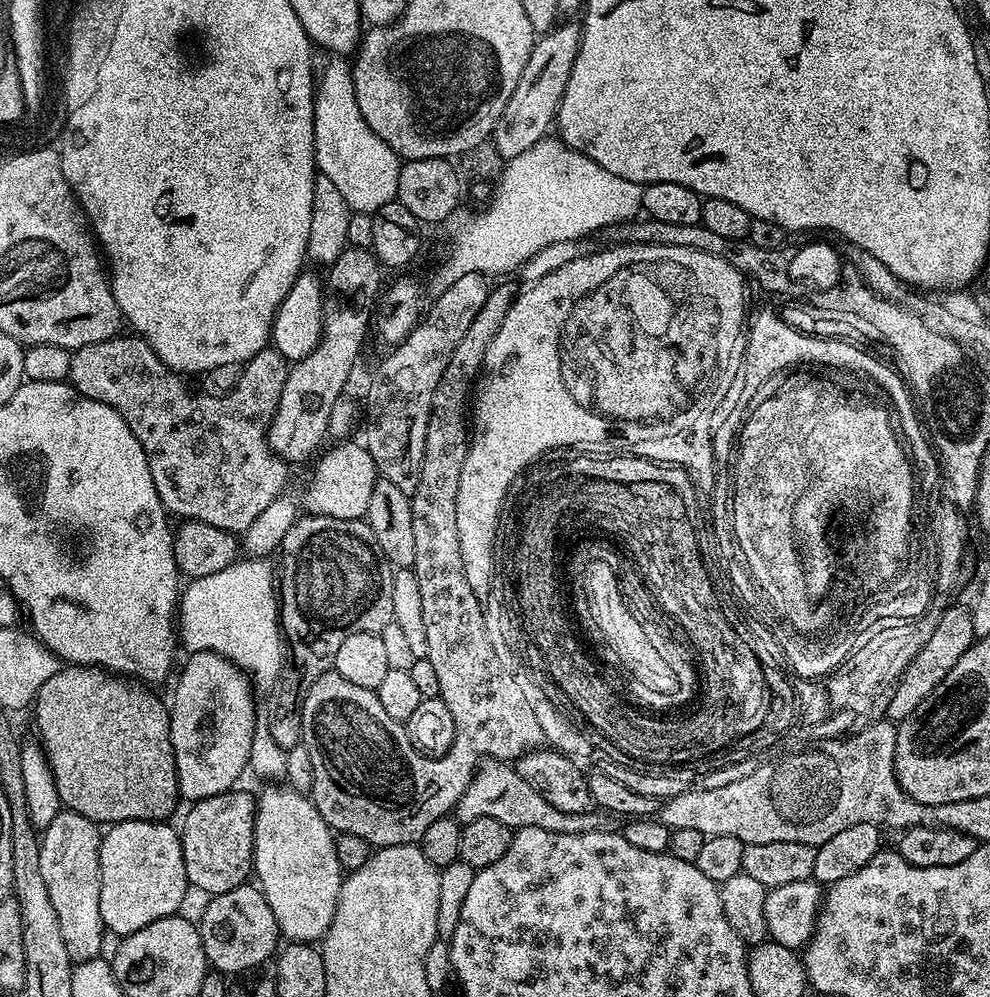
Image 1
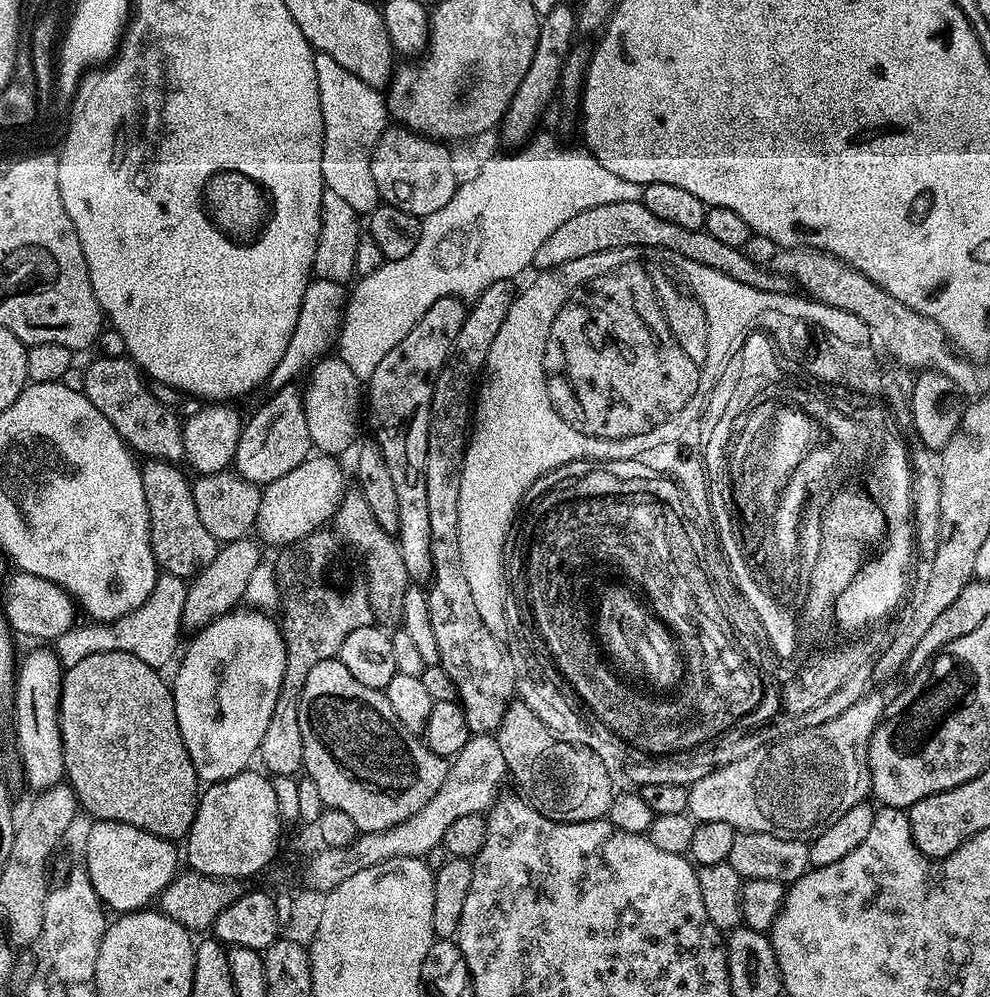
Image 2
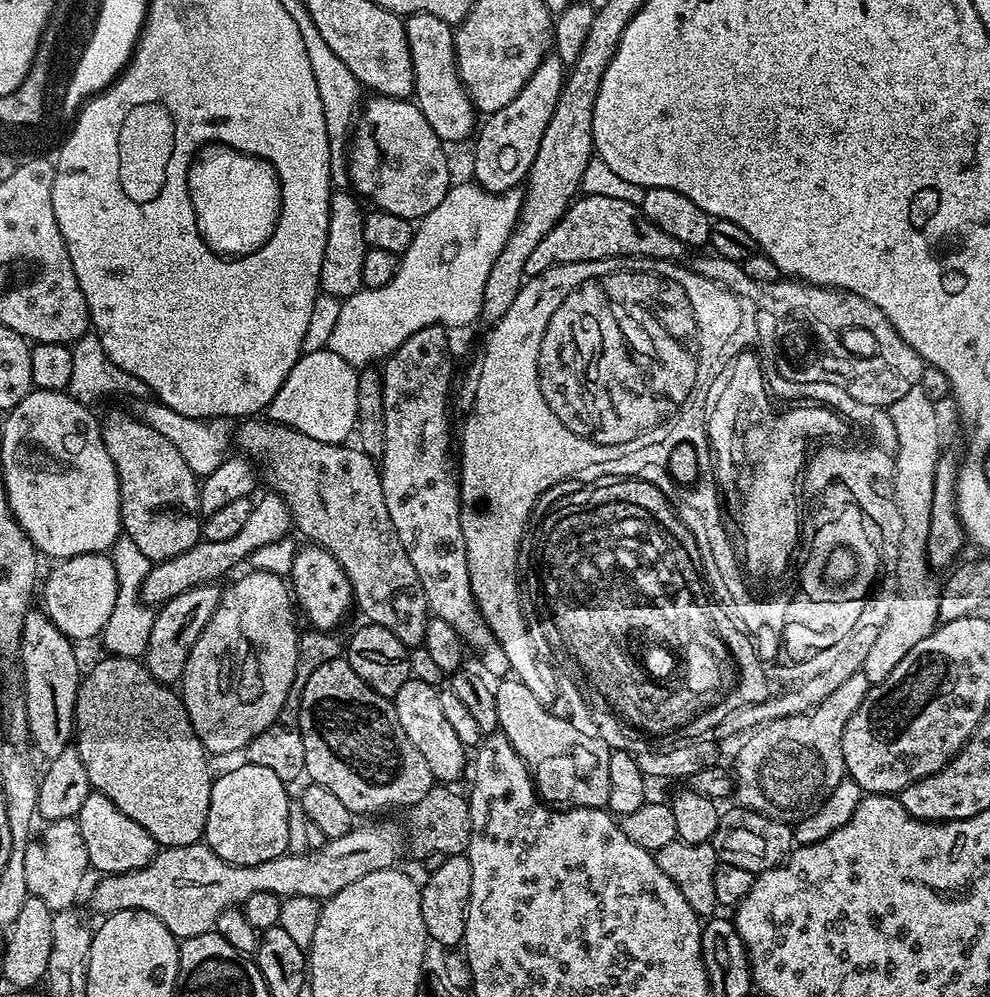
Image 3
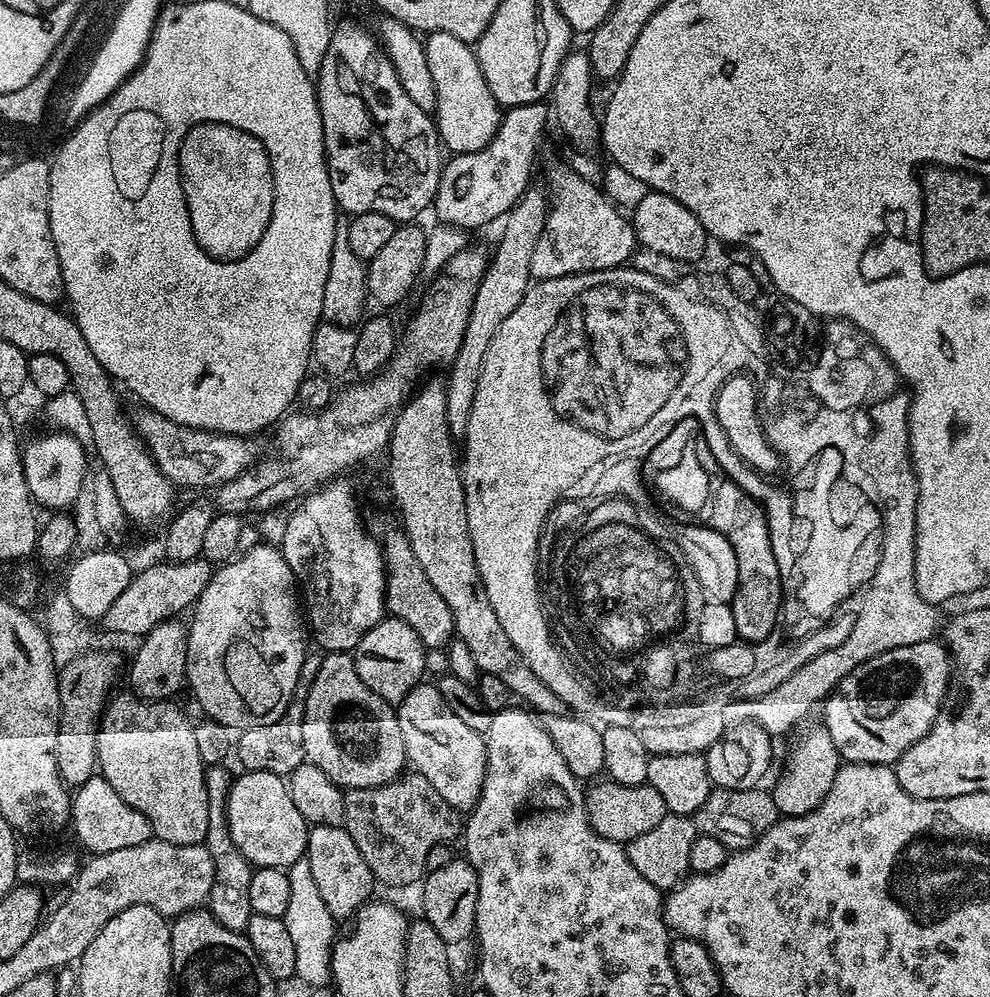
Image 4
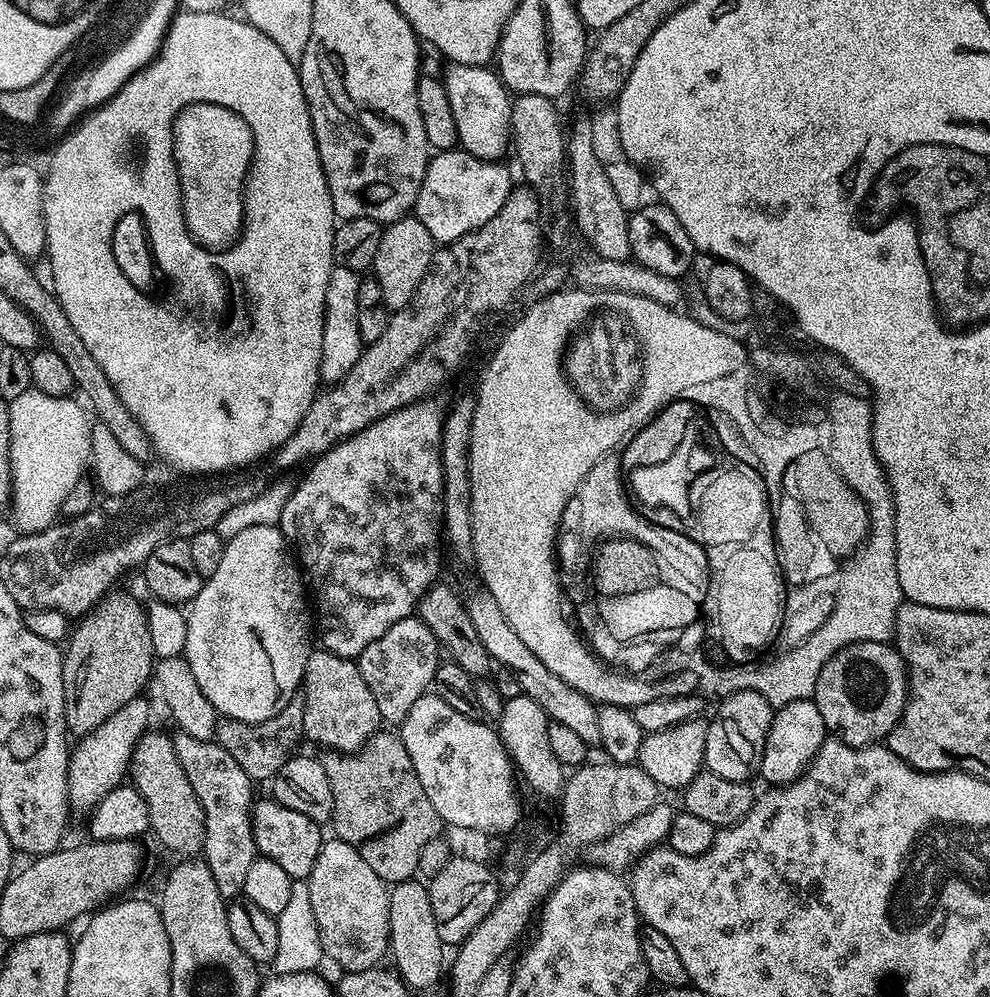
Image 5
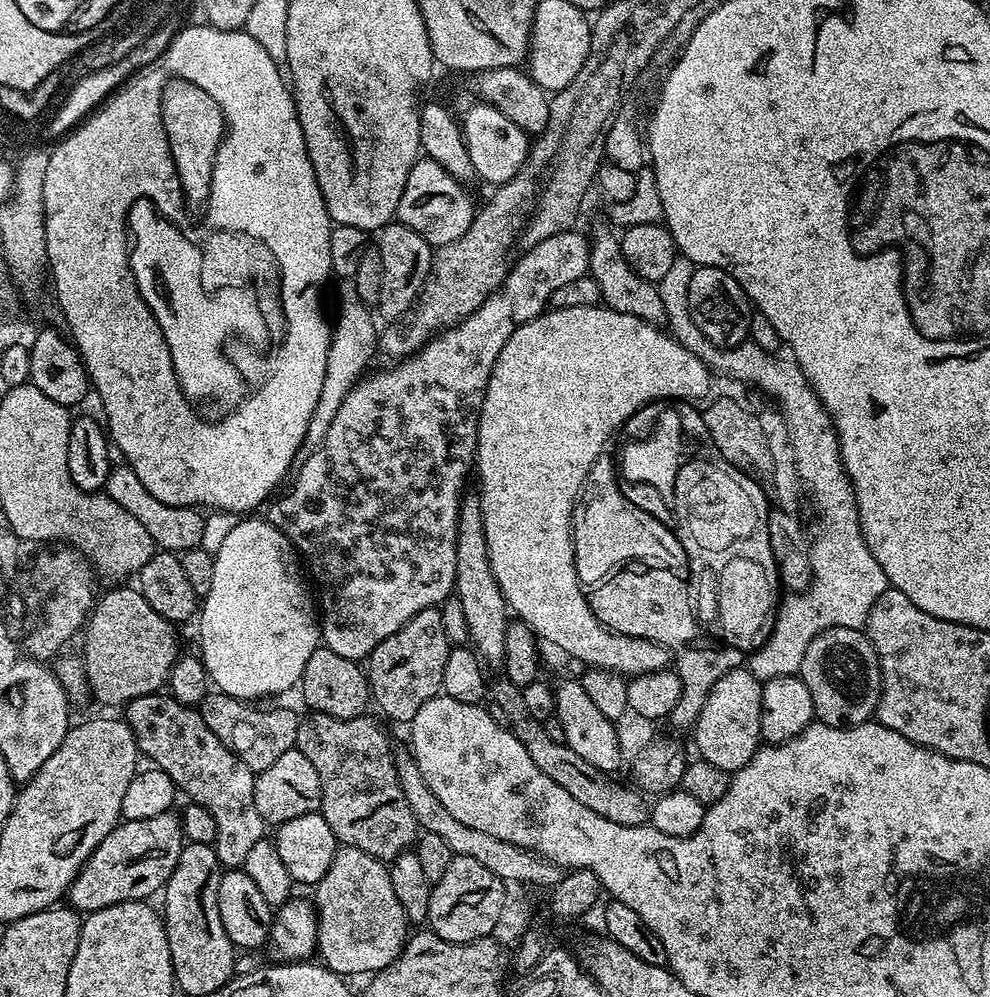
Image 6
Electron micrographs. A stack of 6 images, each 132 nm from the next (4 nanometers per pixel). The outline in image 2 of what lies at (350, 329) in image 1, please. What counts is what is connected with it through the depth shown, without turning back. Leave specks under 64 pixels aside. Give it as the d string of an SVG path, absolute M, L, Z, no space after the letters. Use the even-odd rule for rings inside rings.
M295 383L273 391L269 400L253 414L247 417L246 423L238 438L234 471L246 482L263 486L282 478L282 474L290 474L294 466L307 460L313 451L310 438L309 423L306 420L303 395L297 390Z

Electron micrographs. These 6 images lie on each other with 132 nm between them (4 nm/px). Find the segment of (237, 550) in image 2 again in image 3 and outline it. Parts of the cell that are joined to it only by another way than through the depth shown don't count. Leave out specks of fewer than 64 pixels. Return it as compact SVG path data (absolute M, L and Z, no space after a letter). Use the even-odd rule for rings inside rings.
M203 584L194 590L186 590L186 594L178 594L178 598L170 598L165 604L161 604L155 609L148 645L142 655L142 662L148 667L154 679L169 686L175 685L175 680L176 683L183 681L190 650L194 646L194 642L198 642L202 630L206 630L206 622L210 622L214 610L218 610L221 595L221 589L216 584Z

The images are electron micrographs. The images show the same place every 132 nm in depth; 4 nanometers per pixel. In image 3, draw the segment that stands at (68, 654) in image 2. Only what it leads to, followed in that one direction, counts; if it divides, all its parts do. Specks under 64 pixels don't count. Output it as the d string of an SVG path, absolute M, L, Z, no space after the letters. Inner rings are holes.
M121 536L116 540L110 550L110 555L118 578L119 592L116 595L114 608L107 620L104 631L101 632L100 638L103 647L105 649L107 647L106 650L111 655L137 659L144 654L148 645L150 629L155 616L155 611L149 605L141 602L142 597L140 595L141 587L144 585L146 575L152 569L153 561L146 558L142 554L142 550L135 546L133 540L125 536Z

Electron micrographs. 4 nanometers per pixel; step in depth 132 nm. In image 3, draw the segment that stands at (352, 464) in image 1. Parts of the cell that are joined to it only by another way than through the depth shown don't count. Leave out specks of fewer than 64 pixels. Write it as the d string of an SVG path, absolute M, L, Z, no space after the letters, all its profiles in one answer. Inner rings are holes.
M271 494L264 496L253 503L250 510L250 519L246 526L234 534L234 538L226 538L226 542L210 542L201 539L186 554L178 554L169 560L161 560L153 563L140 595L149 605L159 606L165 604L170 598L178 598L178 594L186 594L186 590L194 590L203 584L216 584L227 574L231 568L236 568L240 563L247 561L258 550L258 546L270 546L270 542L278 542L283 536L293 531L294 523L292 512L283 496Z

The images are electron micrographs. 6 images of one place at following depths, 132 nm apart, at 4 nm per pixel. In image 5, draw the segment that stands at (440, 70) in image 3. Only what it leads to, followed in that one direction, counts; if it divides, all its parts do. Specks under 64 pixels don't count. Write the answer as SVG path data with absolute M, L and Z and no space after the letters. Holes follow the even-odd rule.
M454 63L447 67L448 73L443 73L442 79L446 94L450 94L450 110L454 110L454 126L458 126L459 147L479 160L499 161L500 155L507 148L509 151L512 144L513 97L491 67Z

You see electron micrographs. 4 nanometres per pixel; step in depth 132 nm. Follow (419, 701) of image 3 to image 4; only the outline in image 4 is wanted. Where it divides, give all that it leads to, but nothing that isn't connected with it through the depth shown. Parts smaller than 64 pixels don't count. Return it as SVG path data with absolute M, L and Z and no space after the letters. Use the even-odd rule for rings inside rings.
M435 683L416 684L396 708L407 763L442 794L450 807L471 810L478 802L486 778L486 746L483 735L462 722L446 706Z

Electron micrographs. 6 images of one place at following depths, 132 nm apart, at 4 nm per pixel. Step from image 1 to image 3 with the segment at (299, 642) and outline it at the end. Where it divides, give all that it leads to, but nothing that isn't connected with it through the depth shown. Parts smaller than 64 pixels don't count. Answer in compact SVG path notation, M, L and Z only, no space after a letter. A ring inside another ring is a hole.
M306 630L300 632L300 649L298 650L298 662L296 663L296 673L294 682L290 686L290 694L286 694L286 702L282 702L282 710L278 710L278 718L262 730L252 739L246 747L242 749L242 756L247 763L254 766L262 766L278 774L285 782L293 782L299 776L305 775L304 763L306 754L302 746L302 734L300 733L300 695L302 690L306 690L306 678L322 666L322 662L341 659L342 640L336 637L332 632L317 632L315 630Z

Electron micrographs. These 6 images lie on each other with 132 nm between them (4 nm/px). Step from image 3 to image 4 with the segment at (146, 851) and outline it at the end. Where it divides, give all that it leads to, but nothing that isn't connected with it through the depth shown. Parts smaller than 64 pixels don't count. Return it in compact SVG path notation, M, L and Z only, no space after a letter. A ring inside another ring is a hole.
M91 776L71 793L71 798L70 828L76 831L81 846L88 854L110 854L110 850L126 850L126 846L138 846L153 839L150 822L142 813L134 810L134 806L126 806L104 776Z

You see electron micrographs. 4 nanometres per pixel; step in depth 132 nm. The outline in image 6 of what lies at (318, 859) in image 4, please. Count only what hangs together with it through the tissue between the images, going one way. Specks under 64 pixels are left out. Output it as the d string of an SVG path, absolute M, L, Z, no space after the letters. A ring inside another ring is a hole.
M339 847L330 869L315 885L314 892L317 953L325 967L351 978L380 972L401 955L407 943L408 921L395 897L387 865L383 861L356 847Z

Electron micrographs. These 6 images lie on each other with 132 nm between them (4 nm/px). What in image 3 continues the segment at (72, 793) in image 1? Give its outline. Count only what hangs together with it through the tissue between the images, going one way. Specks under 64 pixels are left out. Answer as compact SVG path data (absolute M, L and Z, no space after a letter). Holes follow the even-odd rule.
M111 654L105 655L92 668L83 673L80 689L77 691L74 725L74 746L82 758L82 766L86 766L86 778L90 778L93 789L101 792L106 798L110 798L110 802L114 802L114 806L118 806L118 810L122 810L122 814L126 814L126 818L134 818L134 822L138 822L138 826L142 826L142 830L150 830L150 834L156 839L157 845L165 848L201 843L206 826L206 814L210 810L210 790L214 779L214 772L208 769L209 753L204 751L202 742L186 714L186 706L181 693L172 691L176 690L154 679L148 667L139 659Z

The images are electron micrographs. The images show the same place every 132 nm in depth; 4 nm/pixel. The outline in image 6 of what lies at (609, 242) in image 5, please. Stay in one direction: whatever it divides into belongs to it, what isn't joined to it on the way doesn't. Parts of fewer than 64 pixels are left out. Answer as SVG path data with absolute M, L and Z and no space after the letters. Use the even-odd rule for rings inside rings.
M611 227L596 228L590 232L590 243L588 253L590 254L589 273L598 282L598 290L603 307L613 308L622 314L630 314L634 318L645 320L648 324L659 325L664 318L664 307L662 306L662 298L660 297L659 287L653 281L642 278L630 266L630 262L626 262L626 258L620 249L620 242L617 233L612 233Z

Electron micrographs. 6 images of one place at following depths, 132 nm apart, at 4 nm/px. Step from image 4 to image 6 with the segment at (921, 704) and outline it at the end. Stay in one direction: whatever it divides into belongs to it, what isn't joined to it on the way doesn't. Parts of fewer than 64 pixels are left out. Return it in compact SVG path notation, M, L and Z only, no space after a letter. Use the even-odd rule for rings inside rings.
M827 628L806 646L798 673L810 690L815 719L835 728L867 724L876 715L880 701L880 667L874 646L858 628Z

